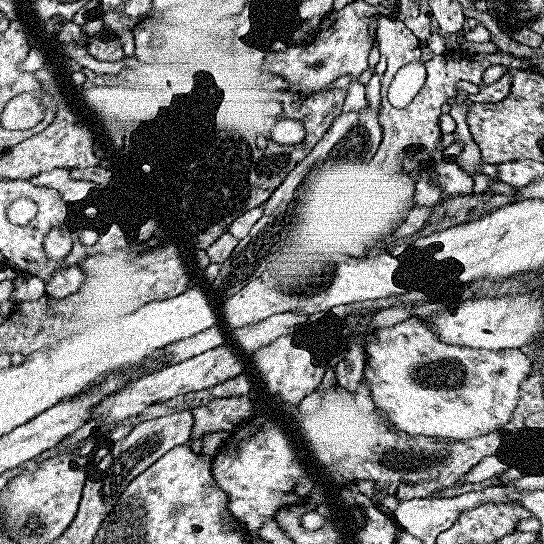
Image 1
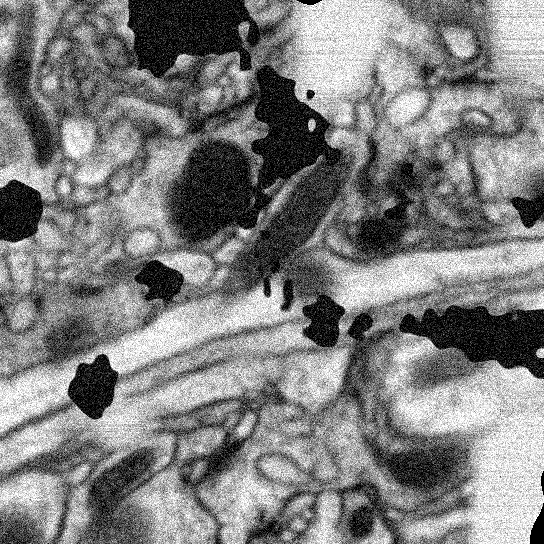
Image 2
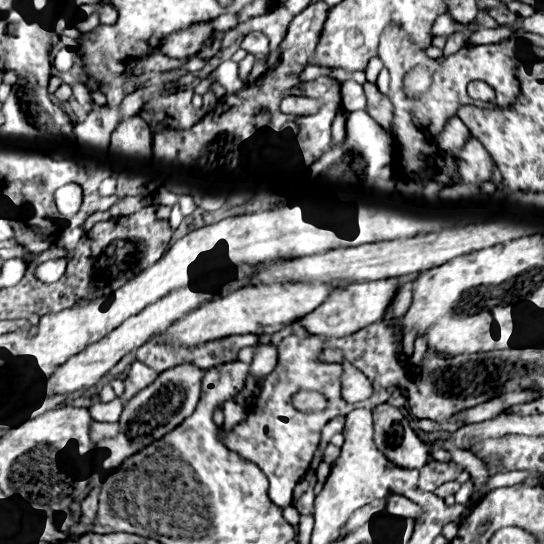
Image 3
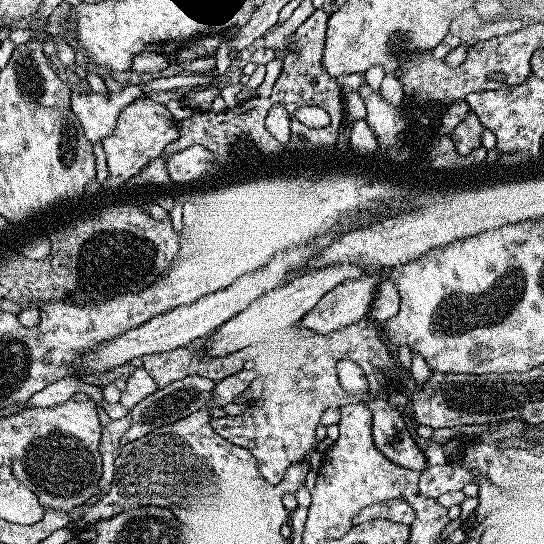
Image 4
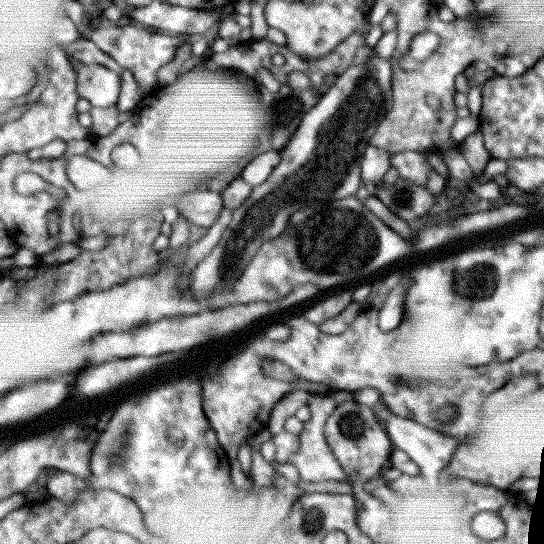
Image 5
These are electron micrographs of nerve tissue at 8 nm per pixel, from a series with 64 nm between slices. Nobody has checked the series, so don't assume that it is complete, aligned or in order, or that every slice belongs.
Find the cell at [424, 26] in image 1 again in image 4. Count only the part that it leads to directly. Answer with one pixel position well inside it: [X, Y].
[469, 26]

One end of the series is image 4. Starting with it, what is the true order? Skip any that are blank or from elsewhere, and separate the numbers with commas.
4, 3, 2, 1, 5

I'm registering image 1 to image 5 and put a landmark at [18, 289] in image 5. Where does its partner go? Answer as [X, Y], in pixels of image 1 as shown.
[28, 329]

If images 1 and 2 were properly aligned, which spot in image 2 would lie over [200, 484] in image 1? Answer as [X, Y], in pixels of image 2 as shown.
[190, 509]

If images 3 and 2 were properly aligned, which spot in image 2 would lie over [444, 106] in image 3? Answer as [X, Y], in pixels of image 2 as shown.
[434, 126]

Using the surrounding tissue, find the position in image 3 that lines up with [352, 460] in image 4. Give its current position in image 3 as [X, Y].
[356, 462]

